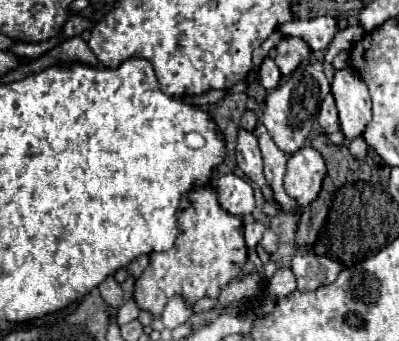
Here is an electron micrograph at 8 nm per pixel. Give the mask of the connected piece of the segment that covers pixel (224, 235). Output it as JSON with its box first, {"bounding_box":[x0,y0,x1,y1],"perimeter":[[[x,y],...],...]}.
{"bounding_box":[134,186,248,318],"perimeter":[[[206,186],[202,190],[190,192],[190,202],[190,208],[178,214],[180,234],[172,250],[152,252],[148,268],[136,280],[134,302],[140,310],[150,312],[152,318],[160,318],[168,298],[176,294],[180,294],[188,306],[192,306],[204,296],[216,300],[220,290],[232,278],[242,274],[242,266],[248,258],[248,248],[242,232],[242,218],[232,216],[220,208],[214,188]]]}

